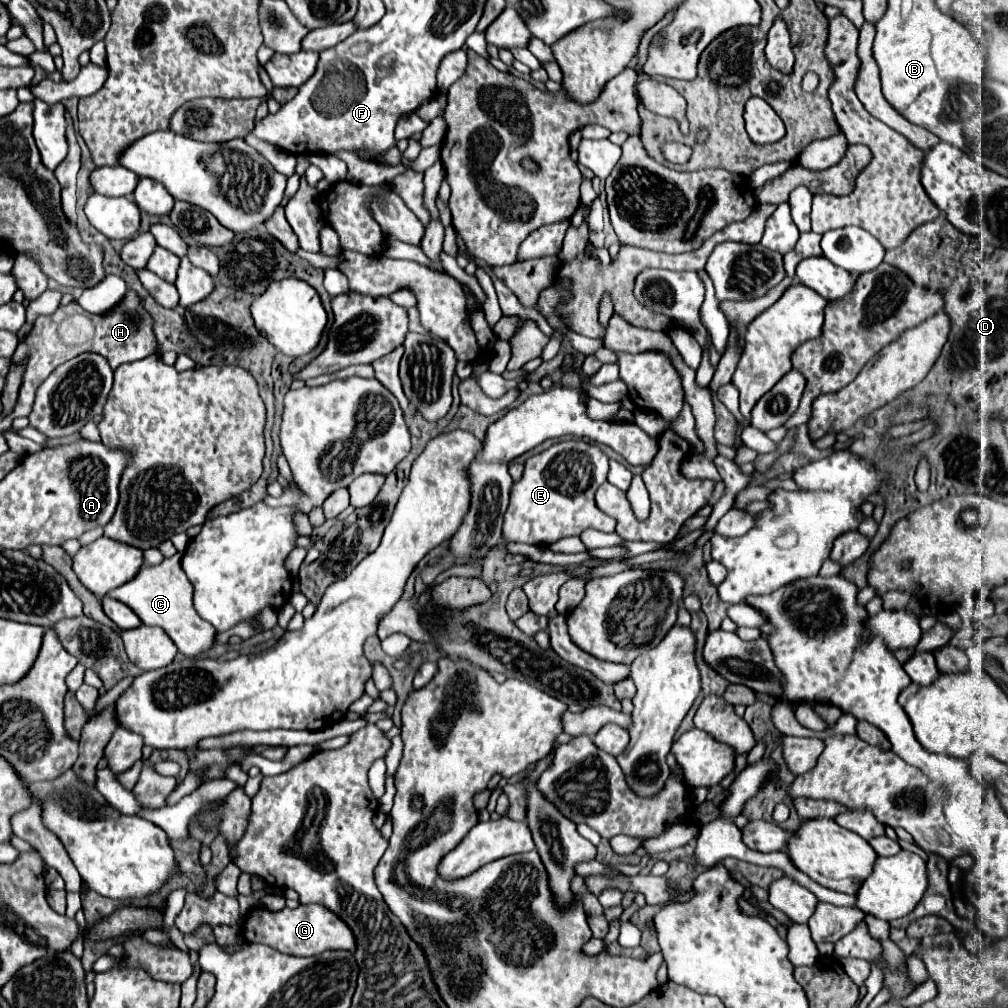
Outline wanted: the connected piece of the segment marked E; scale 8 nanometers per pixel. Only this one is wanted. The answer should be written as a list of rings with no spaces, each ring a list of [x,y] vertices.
[[[564,440],[534,454],[524,464],[522,480],[512,484],[510,506],[504,514],[504,536],[510,542],[552,544],[566,536],[580,536],[586,528],[614,532],[616,520],[606,516],[594,500],[600,484],[608,478],[608,456],[584,440]]]

